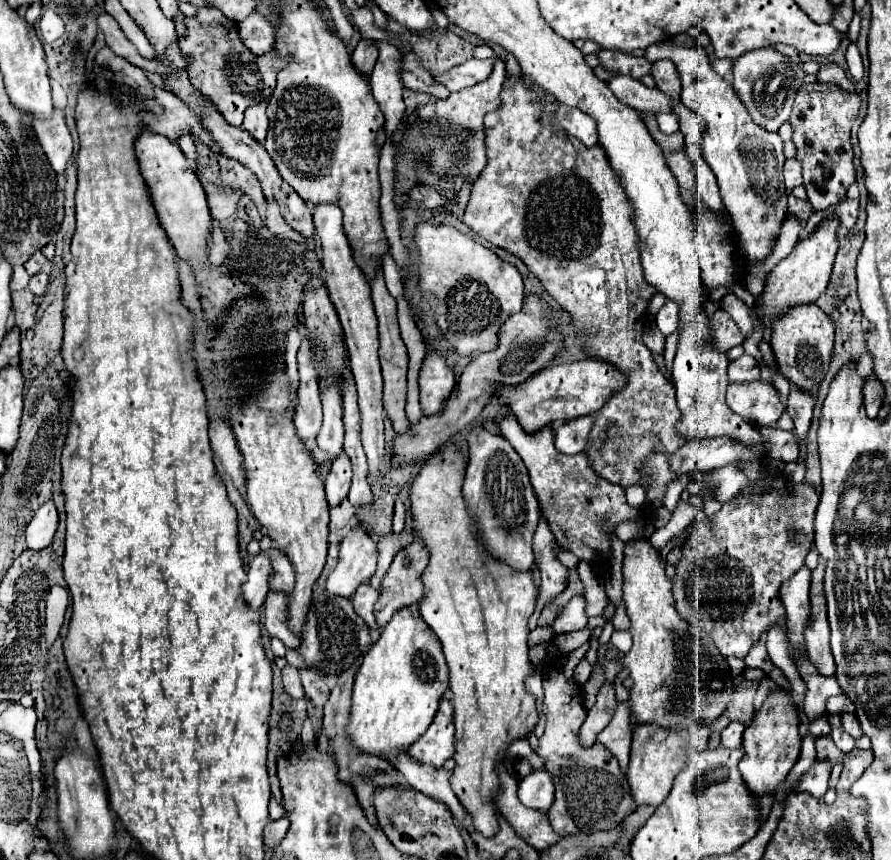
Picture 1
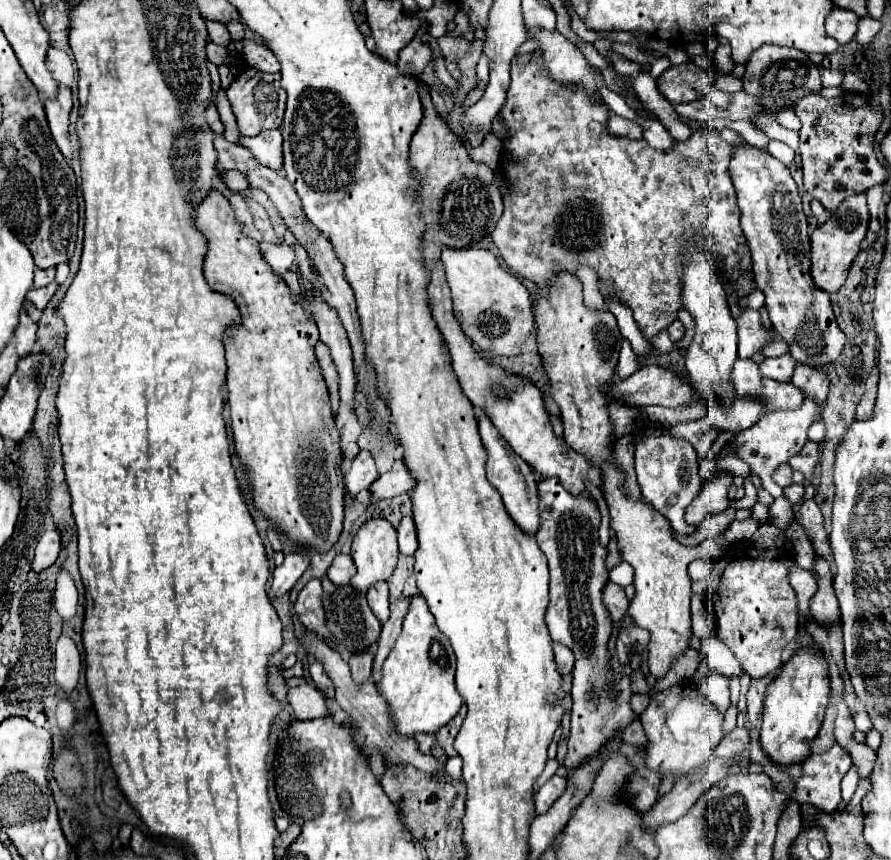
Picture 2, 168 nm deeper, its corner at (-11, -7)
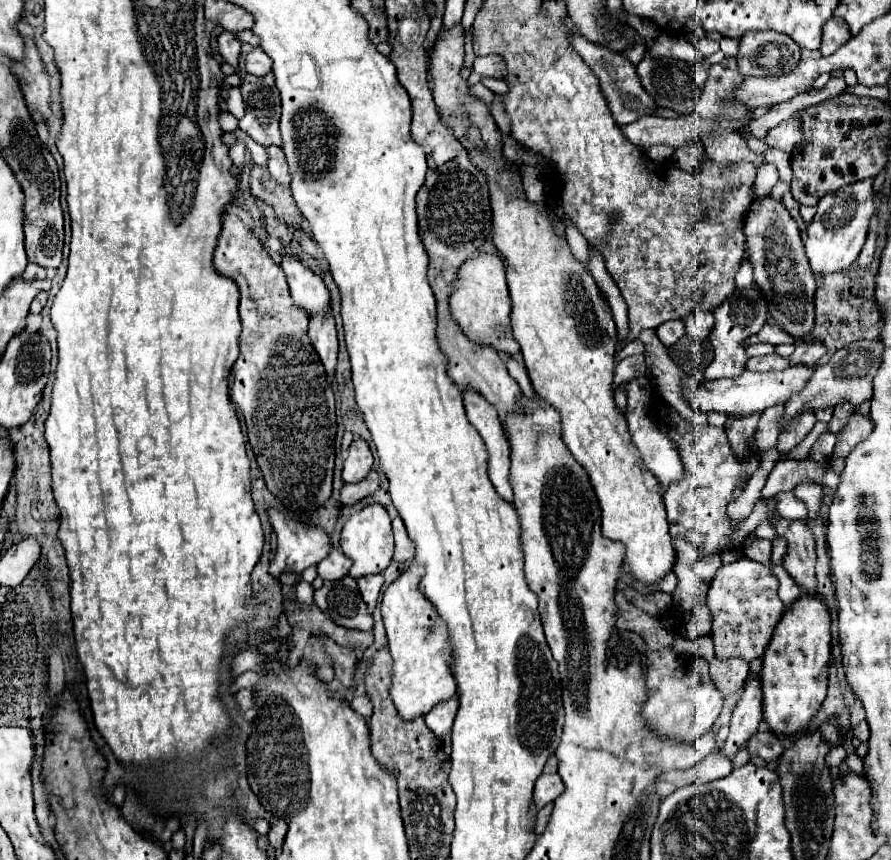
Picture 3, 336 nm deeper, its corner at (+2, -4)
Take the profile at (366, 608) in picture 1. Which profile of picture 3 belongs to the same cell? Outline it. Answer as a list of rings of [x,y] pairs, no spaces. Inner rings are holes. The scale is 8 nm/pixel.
[[[383,573],[359,577],[357,583],[359,583],[359,591],[361,591],[365,603],[369,605],[369,609],[375,609],[377,599],[379,599],[379,591],[381,591],[381,585],[383,585]]]

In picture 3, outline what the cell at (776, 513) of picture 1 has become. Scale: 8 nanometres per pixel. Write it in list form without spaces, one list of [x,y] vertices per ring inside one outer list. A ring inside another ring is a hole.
[[[743,559],[723,567],[721,577],[733,581],[717,581],[719,577],[715,577],[707,595],[707,605],[713,617],[715,657],[721,661],[729,657],[741,657],[745,661],[761,657],[771,641],[775,625],[783,615],[783,603],[777,595],[779,581],[771,575],[771,571],[759,563],[753,563],[753,567],[745,567],[741,563]],[[737,581],[745,581],[745,583],[737,583]]]

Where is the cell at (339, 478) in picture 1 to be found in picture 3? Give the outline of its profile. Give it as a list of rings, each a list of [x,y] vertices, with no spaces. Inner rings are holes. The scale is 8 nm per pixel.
[[[355,437],[355,441],[349,447],[349,457],[345,459],[343,467],[343,481],[345,483],[357,483],[367,477],[367,473],[373,467],[373,455],[365,439]]]

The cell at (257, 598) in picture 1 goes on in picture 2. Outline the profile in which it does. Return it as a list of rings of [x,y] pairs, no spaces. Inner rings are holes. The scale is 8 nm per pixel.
[[[296,552],[288,554],[284,558],[284,564],[272,572],[272,586],[270,586],[268,596],[270,598],[284,596],[296,584],[296,580],[302,576],[306,566],[308,566],[308,556],[302,556]]]

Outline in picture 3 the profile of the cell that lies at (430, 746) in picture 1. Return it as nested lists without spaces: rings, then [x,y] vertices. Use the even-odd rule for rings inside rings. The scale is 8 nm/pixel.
[[[455,695],[455,697],[451,697],[451,699],[447,699],[447,701],[437,703],[437,707],[433,707],[433,709],[425,715],[425,721],[427,721],[429,729],[431,729],[443,743],[449,743],[449,739],[451,739],[451,727],[453,727],[453,719],[455,719],[457,707],[459,707],[459,699],[457,699],[457,695]]]

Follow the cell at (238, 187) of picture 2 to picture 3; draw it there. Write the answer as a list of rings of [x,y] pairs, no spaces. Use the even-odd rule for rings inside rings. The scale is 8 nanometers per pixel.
[[[253,167],[251,169],[251,193],[259,199],[263,199],[269,207],[273,207],[279,223],[299,231],[299,229],[305,229],[309,231],[307,227],[307,221],[303,217],[303,213],[299,211],[299,207],[295,205],[295,199],[291,195],[291,189],[289,187],[283,187],[279,185],[267,171],[267,167]]]

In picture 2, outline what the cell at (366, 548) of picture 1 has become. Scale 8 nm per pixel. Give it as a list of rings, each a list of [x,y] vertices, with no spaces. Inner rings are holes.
[[[382,518],[368,520],[352,542],[352,558],[356,562],[356,574],[350,584],[366,592],[380,580],[388,580],[396,568],[398,542],[396,530]]]

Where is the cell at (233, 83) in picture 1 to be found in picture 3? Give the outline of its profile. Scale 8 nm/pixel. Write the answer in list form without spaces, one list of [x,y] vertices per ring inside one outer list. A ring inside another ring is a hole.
[[[273,73],[265,77],[245,75],[239,89],[247,105],[247,113],[239,121],[239,129],[243,129],[251,139],[255,139],[265,147],[269,145],[281,147],[281,133],[279,133],[281,99],[275,87]]]

